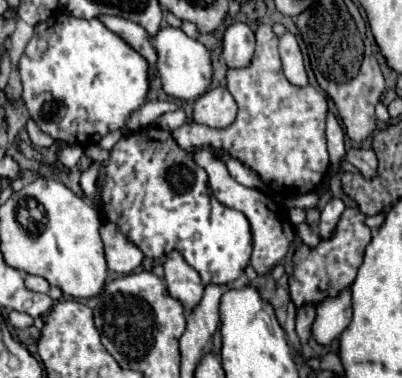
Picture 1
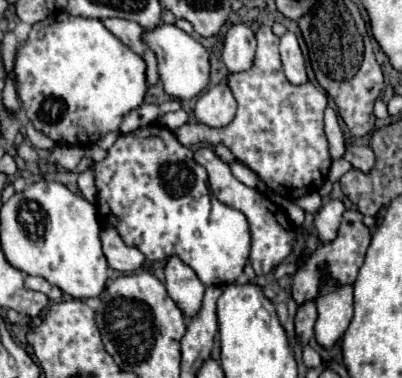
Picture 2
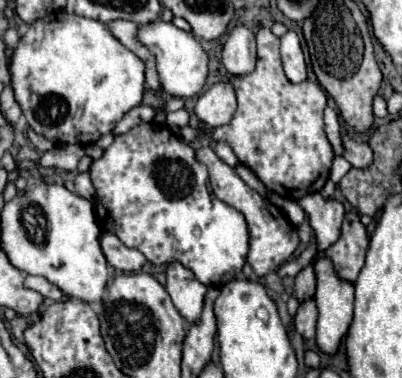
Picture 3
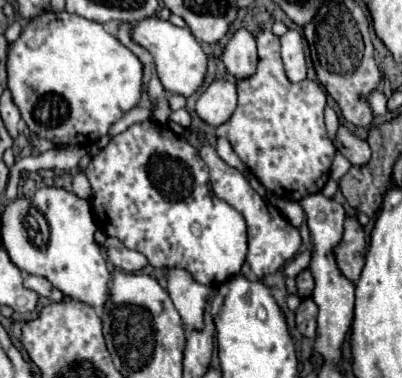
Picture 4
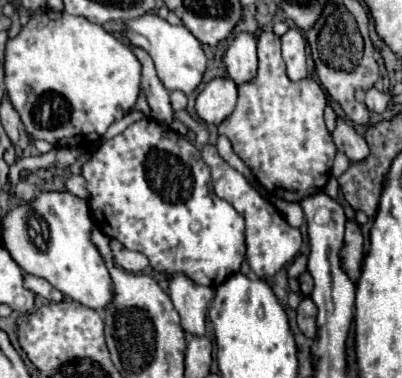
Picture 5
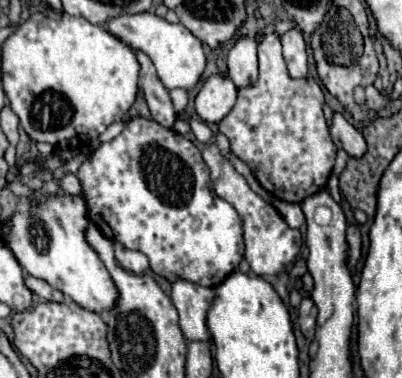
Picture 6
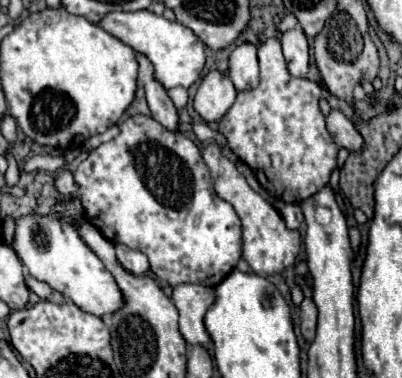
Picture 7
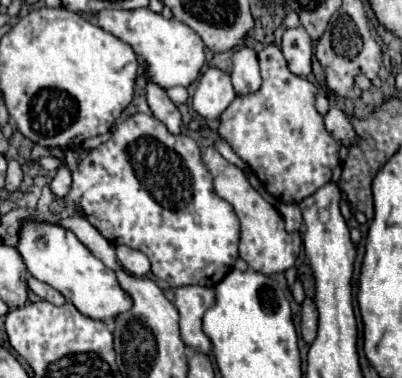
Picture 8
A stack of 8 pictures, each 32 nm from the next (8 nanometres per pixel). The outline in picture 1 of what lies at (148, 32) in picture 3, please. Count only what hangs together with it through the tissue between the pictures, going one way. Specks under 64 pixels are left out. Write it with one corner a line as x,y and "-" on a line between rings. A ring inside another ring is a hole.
162,28
154,38
152,44
158,52
158,72
162,78
162,88
166,94
170,94
176,100
188,102
188,100
196,100
200,98
212,82
214,70
212,70
212,58
210,52
206,50
204,44
200,44
194,38
188,38
182,30
178,28

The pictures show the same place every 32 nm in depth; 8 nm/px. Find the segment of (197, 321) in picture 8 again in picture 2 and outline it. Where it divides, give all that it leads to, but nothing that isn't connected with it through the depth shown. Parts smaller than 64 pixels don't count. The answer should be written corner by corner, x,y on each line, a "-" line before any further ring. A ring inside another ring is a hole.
178,256
168,258
164,274
170,298
176,300
176,304
186,316
194,316
200,308
200,300
204,296
206,286
200,282
196,272
190,266
186,266

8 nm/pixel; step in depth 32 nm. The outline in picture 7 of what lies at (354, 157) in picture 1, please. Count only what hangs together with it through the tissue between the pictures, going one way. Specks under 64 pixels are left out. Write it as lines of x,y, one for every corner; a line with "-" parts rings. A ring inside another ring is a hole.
340,110
330,112
330,116
326,118
326,126
338,148
346,148
348,152
362,152
364,138

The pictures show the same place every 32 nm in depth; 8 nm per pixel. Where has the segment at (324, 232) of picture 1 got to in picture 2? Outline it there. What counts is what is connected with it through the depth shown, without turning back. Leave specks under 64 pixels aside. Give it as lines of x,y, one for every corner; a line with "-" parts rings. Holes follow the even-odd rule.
330,200
328,204
324,204
318,214
316,214
316,228
318,228
318,238
322,242
334,240
338,226
340,226
340,218
344,214
344,204
340,200

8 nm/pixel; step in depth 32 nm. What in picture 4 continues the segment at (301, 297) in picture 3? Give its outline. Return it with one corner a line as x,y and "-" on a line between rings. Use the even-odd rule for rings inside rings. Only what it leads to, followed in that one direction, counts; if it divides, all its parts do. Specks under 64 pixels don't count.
306,268
298,278
296,278
296,288
298,288
298,296
300,298
308,298
314,290
314,278
312,278
312,272
310,268

